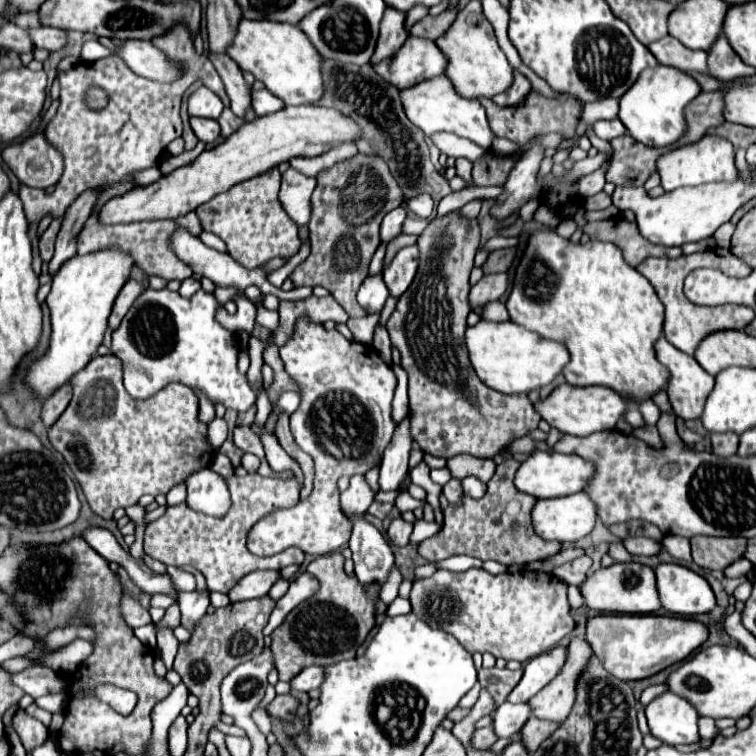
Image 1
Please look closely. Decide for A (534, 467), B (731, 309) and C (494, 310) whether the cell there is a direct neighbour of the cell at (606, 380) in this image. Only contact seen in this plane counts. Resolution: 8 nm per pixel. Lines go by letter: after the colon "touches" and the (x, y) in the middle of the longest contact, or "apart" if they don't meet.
A: apart
B: touches (656, 296)
C: touches (507, 311)

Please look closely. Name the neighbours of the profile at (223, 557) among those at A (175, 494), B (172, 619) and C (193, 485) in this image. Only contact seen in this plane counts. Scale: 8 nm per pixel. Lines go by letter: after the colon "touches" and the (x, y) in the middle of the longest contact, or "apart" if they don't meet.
A: touches (176, 504)
B: apart
C: touches (210, 515)

